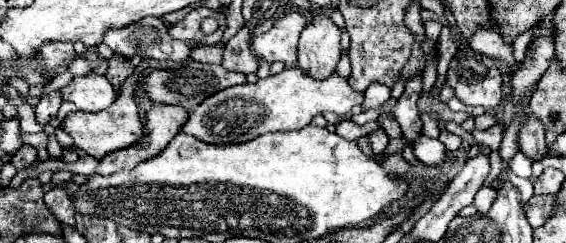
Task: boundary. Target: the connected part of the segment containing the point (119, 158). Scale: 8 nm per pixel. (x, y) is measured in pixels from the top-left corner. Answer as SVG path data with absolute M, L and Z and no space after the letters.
M152 105L150 111L144 115L144 135L138 143L130 145L130 147L124 147L124 149L118 149L114 153L108 153L100 159L98 167L96 167L96 173L100 175L112 175L114 171L120 171L120 167L136 167L140 161L146 161L146 159L152 159L154 155L158 155L160 151L164 151L168 147L168 143L182 131L182 127L186 125L188 121L188 111L180 105Z

